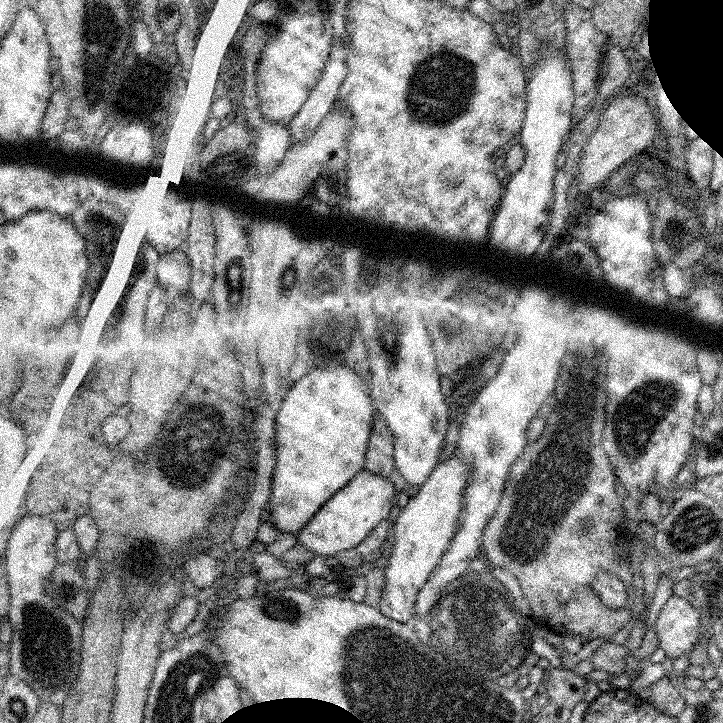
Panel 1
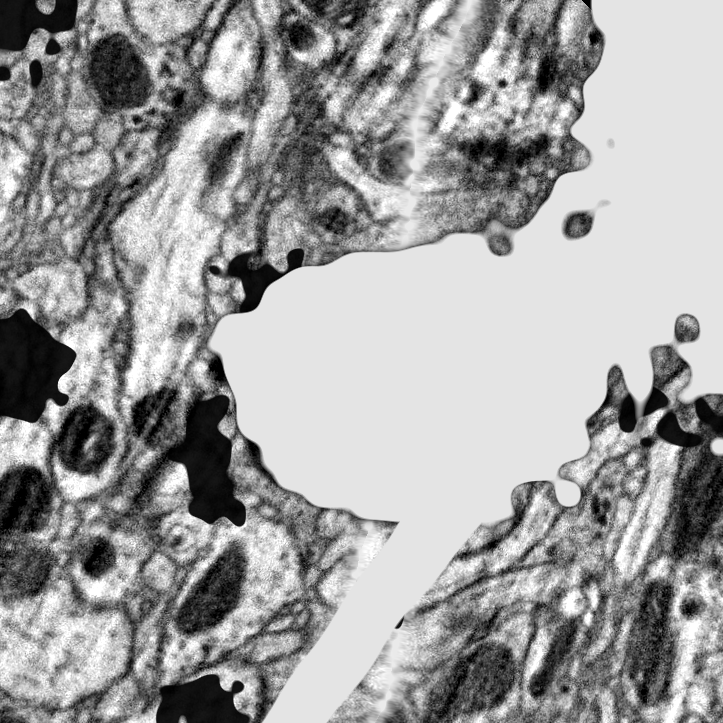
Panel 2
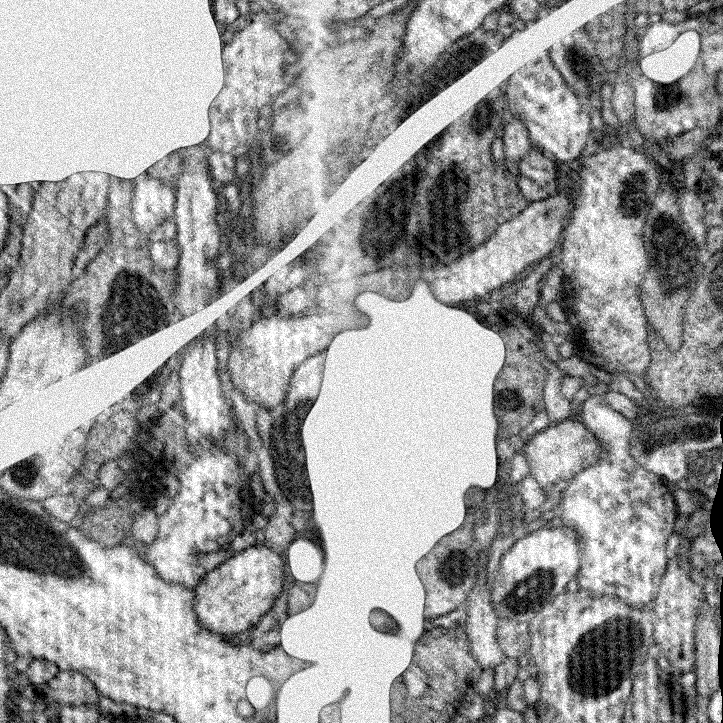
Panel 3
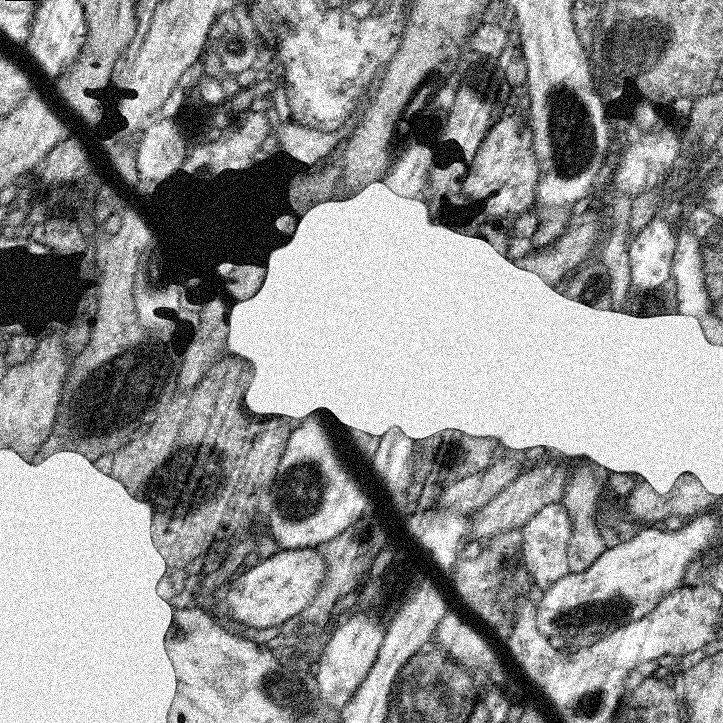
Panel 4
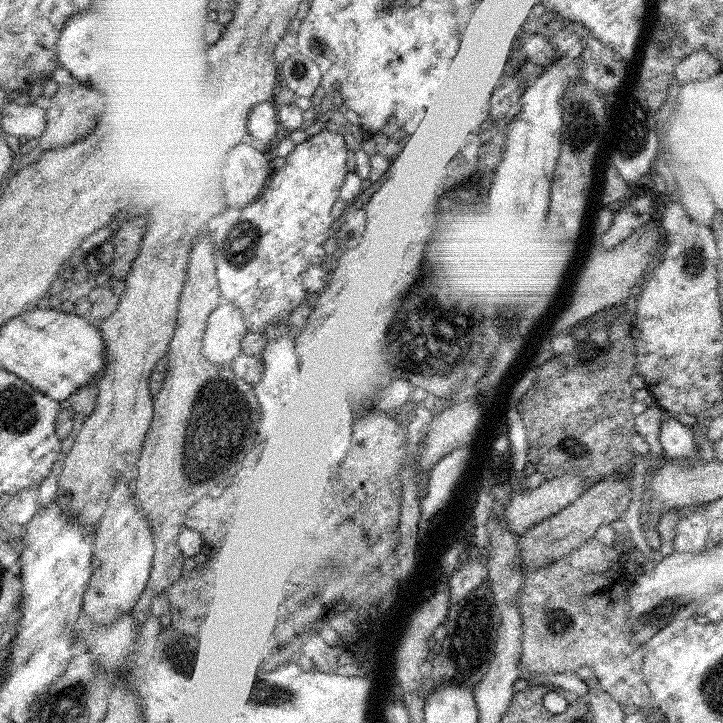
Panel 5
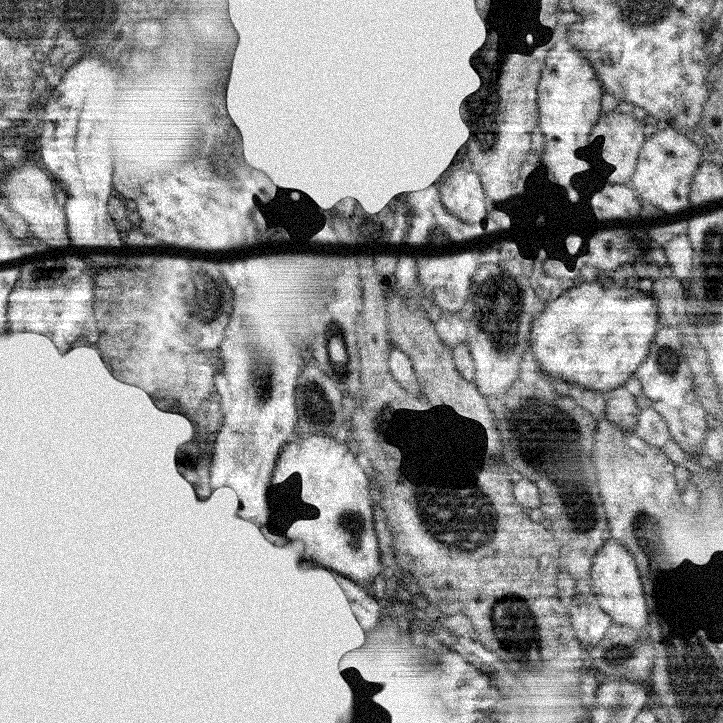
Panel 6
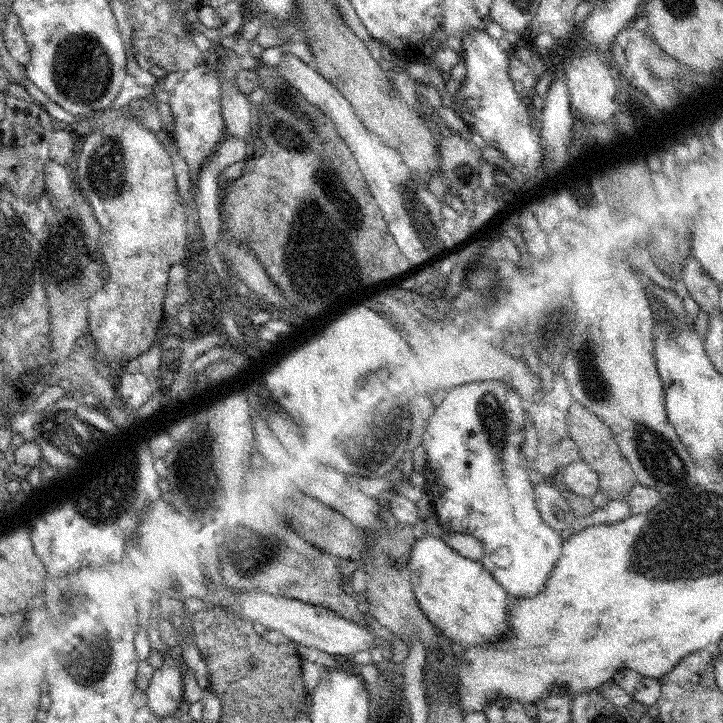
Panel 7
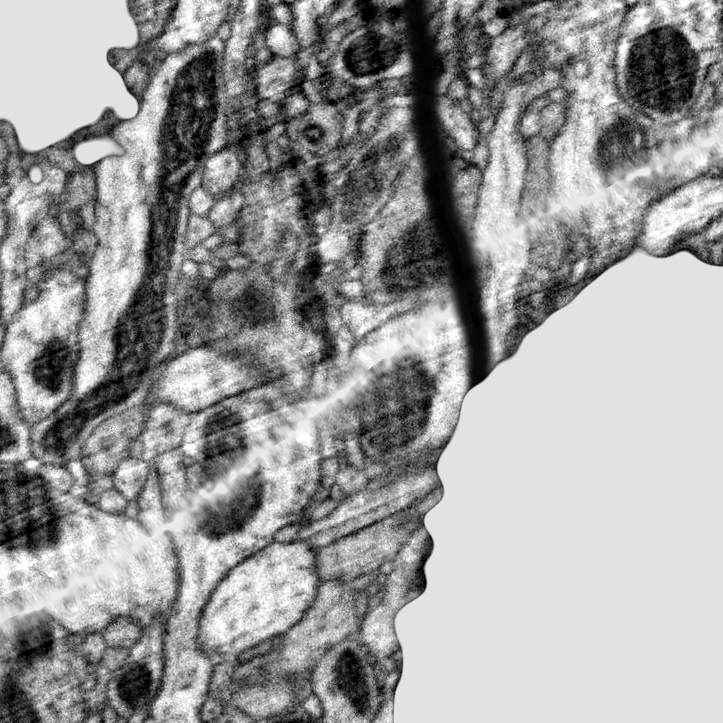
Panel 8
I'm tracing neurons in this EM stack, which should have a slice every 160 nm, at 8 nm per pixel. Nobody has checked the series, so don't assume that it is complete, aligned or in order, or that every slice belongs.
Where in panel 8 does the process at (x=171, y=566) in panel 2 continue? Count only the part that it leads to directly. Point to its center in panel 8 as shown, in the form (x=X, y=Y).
(x=132, y=478)

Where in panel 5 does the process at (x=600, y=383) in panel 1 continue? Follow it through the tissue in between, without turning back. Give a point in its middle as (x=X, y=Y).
(x=577, y=612)

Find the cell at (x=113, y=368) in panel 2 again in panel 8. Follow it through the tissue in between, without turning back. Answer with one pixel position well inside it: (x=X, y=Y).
(x=41, y=349)

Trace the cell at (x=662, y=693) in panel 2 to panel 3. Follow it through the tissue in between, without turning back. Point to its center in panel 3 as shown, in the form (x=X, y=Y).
(x=623, y=513)

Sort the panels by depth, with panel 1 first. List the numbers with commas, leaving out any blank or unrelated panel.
1, 6, 4, 5, 3, 7, 8, 2

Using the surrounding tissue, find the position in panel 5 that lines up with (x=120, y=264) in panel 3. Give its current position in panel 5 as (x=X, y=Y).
(x=198, y=370)

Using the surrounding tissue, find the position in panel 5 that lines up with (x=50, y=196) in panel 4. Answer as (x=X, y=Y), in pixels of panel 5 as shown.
(x=94, y=277)

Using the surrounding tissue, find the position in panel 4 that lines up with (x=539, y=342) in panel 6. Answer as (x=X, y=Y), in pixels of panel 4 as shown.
(x=108, y=313)

